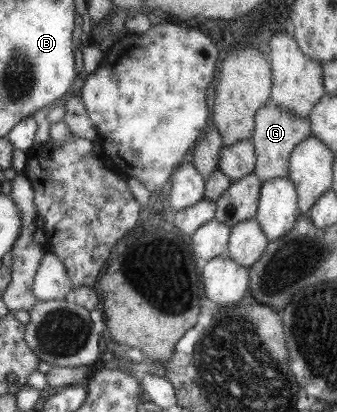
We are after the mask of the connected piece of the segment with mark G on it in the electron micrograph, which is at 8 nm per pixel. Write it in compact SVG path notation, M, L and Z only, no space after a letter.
M267 103L256 111L254 121L255 128L253 135L250 137L252 143L255 144L254 175L258 177L261 184L268 179L287 177L287 172L290 170L291 151L311 135L311 125L308 117L300 119L300 117L296 117L296 115L276 107L276 105Z

